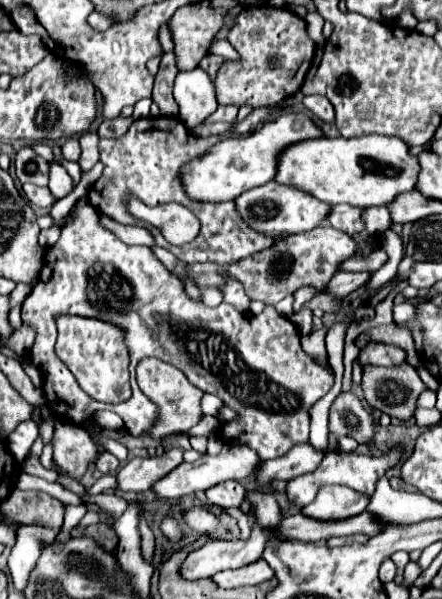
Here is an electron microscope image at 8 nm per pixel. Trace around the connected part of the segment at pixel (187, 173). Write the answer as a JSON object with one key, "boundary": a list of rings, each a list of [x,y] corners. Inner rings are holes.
{"boundary":[[[299,112],[299,114],[279,114],[275,120],[265,122],[259,130],[251,136],[231,136],[219,144],[215,144],[207,154],[187,162],[183,172],[183,186],[193,200],[207,200],[207,202],[223,202],[235,200],[239,194],[263,186],[267,180],[273,180],[279,166],[279,154],[303,140],[321,138],[323,132],[313,124],[313,120]]]}

